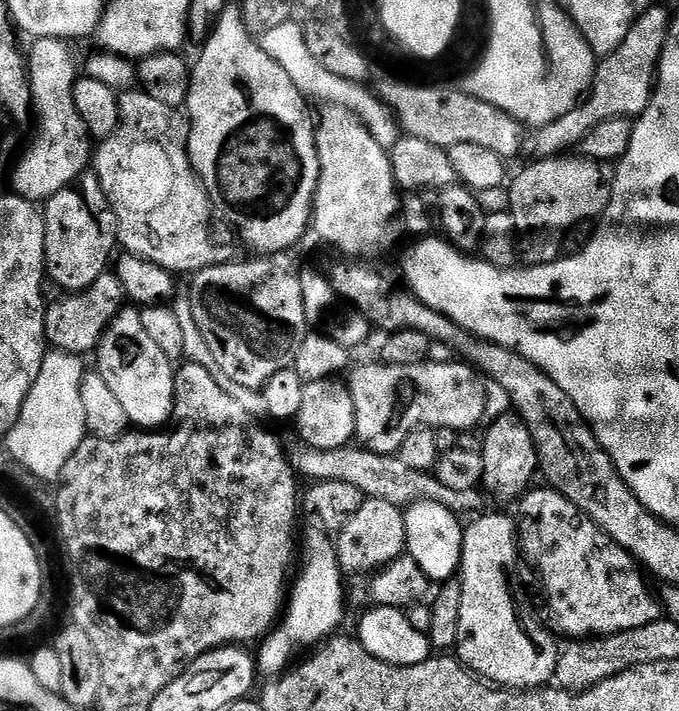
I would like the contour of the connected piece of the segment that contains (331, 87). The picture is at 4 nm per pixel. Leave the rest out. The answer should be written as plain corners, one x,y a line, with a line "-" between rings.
289,22
277,26
274,30
268,31
265,36
259,37
258,42
262,46
262,50
266,50
266,54
270,54
270,58
274,58
274,62
278,62
278,66
282,66
282,70
286,70
286,74
290,74
290,82
294,82
294,86
298,86
298,90
305,98
312,102
324,100
320,102
325,105
337,104
350,110
368,127
370,134
379,144
389,150
395,146
402,133
392,113
388,111
387,105
373,91
368,89
367,92
363,83
338,78
338,74
330,74
330,70
326,70
326,66
319,65
314,56
310,54
310,49
306,47
304,29
299,23
296,25
296,22

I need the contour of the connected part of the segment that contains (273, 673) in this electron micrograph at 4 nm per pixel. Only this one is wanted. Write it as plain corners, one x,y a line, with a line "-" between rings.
323,531
320,532
314,533
305,544
303,541
304,569
301,570
296,585
294,585
295,580
291,585
282,619
259,645
261,648
260,656
258,652
258,668
263,675
265,672
268,678
279,677
297,659
295,658
296,648
315,649
325,643
339,629
336,627
344,620
345,577
336,560
335,543
329,537
327,540
323,536
325,535

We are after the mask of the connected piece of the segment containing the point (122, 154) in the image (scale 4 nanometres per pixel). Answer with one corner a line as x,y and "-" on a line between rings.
139,90
121,92
118,99
120,121
116,129
105,140
99,141
95,149
94,175
116,216
119,247
124,248
127,255
142,258
173,274
195,274
215,264
229,263
227,250
216,248
215,242
208,240
208,223
214,217
214,209
207,190
192,169
188,141
182,128
176,125
177,113

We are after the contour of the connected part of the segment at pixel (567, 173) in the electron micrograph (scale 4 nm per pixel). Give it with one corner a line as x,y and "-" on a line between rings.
579,154
536,158
531,162
533,164
526,165
517,176
515,173
511,177
506,188
506,211
512,216
517,233
522,237
518,252
523,263
528,266
559,260
562,244
558,237
561,234
575,224
592,222
603,217
612,197
614,179
611,163
590,160

